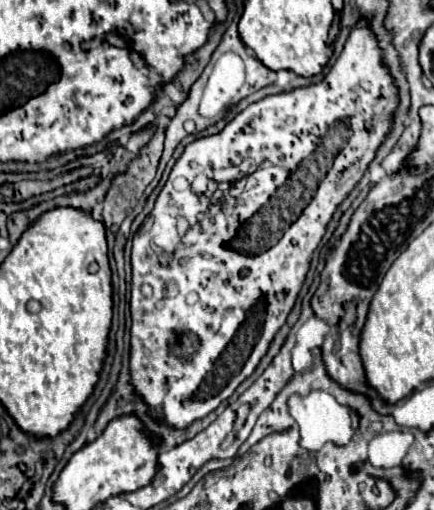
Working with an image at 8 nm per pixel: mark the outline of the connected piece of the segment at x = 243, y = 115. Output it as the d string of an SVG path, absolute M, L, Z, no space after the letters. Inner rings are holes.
M361 21L351 31L343 53L339 55L339 59L335 61L335 65L331 67L331 71L325 75L323 81L313 83L309 87L297 87L287 93L267 95L261 101L251 103L247 109L243 109L217 135L195 139L183 149L181 157L175 161L171 169L171 175L165 187L157 195L155 207L149 215L151 227L144 229L142 225L140 226L133 237L131 250L133 283L131 283L130 290L129 369L131 369L131 385L135 389L135 395L139 395L141 401L147 405L149 415L167 419L167 425L175 429L185 429L193 421L203 419L207 413L215 411L255 371L261 357L267 353L267 347L273 341L275 333L281 329L291 307L295 305L297 293L309 269L311 253L315 251L321 237L325 235L325 227L331 221L337 205L359 183L369 161L375 157L377 147L389 133L397 103L399 103L397 89L393 85L391 75L381 63L381 49L377 47L377 39L371 35L367 23ZM335 121L347 121L351 129L351 137L347 139L347 145L333 159L333 165L329 167L327 175L321 179L315 195L303 209L301 217L283 233L283 237L275 237L275 241L271 239L271 243L275 243L273 247L269 247L267 251L259 255L243 255L235 249L227 249L219 253L217 233L211 237L211 241L209 239L183 239L179 235L178 216L187 217L187 219L196 218L197 213L207 209L208 203L201 202L191 191L191 181L195 179L195 175L213 167L218 167L218 169L229 167L232 156L234 162L238 164L239 160L251 157L259 161L259 165L267 165L267 167L271 165L271 179L283 185L285 179L297 169L297 165L317 149L319 139L327 133L327 129ZM141 283L149 283L153 287L153 295L149 299L141 295ZM183 331L193 331L199 337L199 349L197 353L191 355L189 361L175 357L167 351L169 337L175 333L183 333Z

